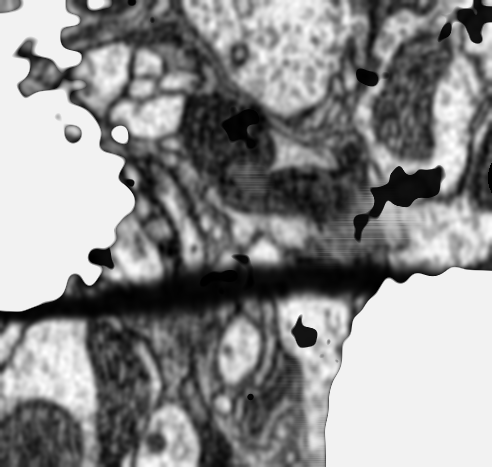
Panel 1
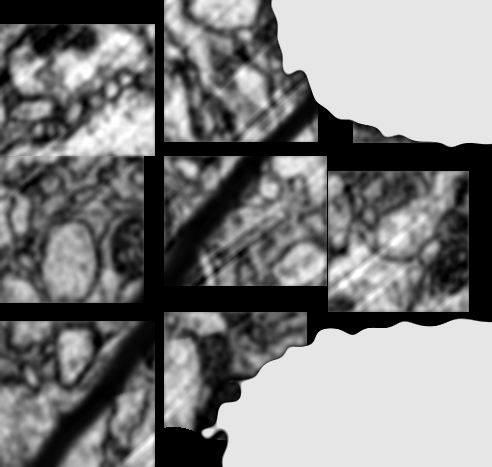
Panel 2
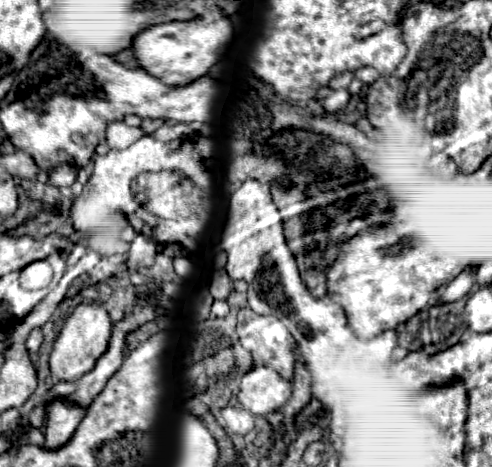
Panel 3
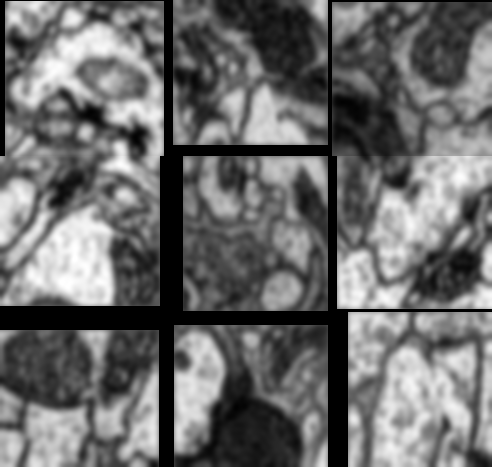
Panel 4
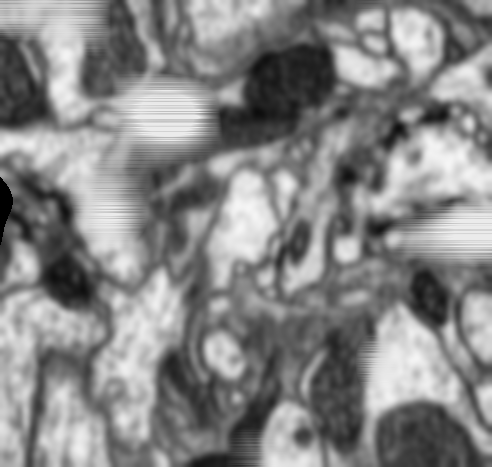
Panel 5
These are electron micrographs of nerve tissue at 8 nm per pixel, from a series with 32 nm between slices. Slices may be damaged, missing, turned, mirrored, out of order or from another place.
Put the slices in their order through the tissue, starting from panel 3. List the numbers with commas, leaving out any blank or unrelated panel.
3, 4, 1, 5, 2

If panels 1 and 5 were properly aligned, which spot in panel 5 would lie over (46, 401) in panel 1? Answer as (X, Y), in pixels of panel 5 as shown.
(415, 405)

